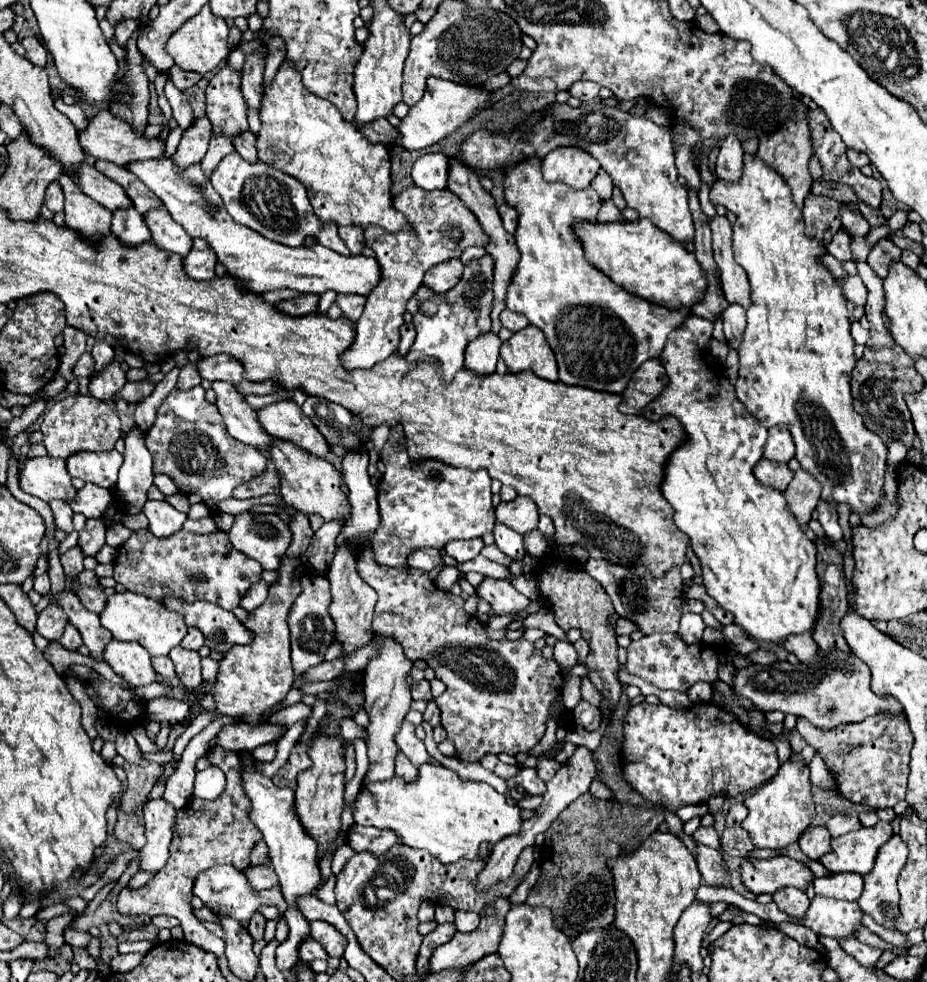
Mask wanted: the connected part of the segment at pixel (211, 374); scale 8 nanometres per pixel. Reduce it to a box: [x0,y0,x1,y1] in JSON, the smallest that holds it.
[199,354,245,384]

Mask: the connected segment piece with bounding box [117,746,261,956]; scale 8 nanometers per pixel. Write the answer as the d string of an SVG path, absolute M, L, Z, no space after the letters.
M213 746L207 754L207 758L221 770L225 770L227 776L227 788L225 792L213 800L193 800L191 806L195 808L195 812L191 808L183 808L177 810L177 824L175 824L175 840L171 844L171 856L167 860L167 866L163 870L159 870L145 886L141 886L139 890L131 890L131 888L123 888L119 892L117 898L117 910L125 916L157 916L157 914L167 914L167 916L175 916L181 922L181 928L185 932L185 942L199 946L207 952L213 952L217 956L225 954L225 942L217 936L213 936L203 922L193 914L193 884L195 884L195 876L219 866L219 864L229 864L237 870L245 870L249 866L249 852L253 848L253 844L257 844L257 840L261 838L259 828L251 822L249 812L251 812L251 802L245 796L243 790L243 778L241 778L241 762L237 758L237 754L223 750L221 746Z

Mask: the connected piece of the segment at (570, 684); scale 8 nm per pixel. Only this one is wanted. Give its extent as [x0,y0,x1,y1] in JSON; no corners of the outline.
[563,676,581,710]

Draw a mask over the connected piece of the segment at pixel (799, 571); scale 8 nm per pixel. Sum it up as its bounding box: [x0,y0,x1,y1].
[643,316,821,644]

